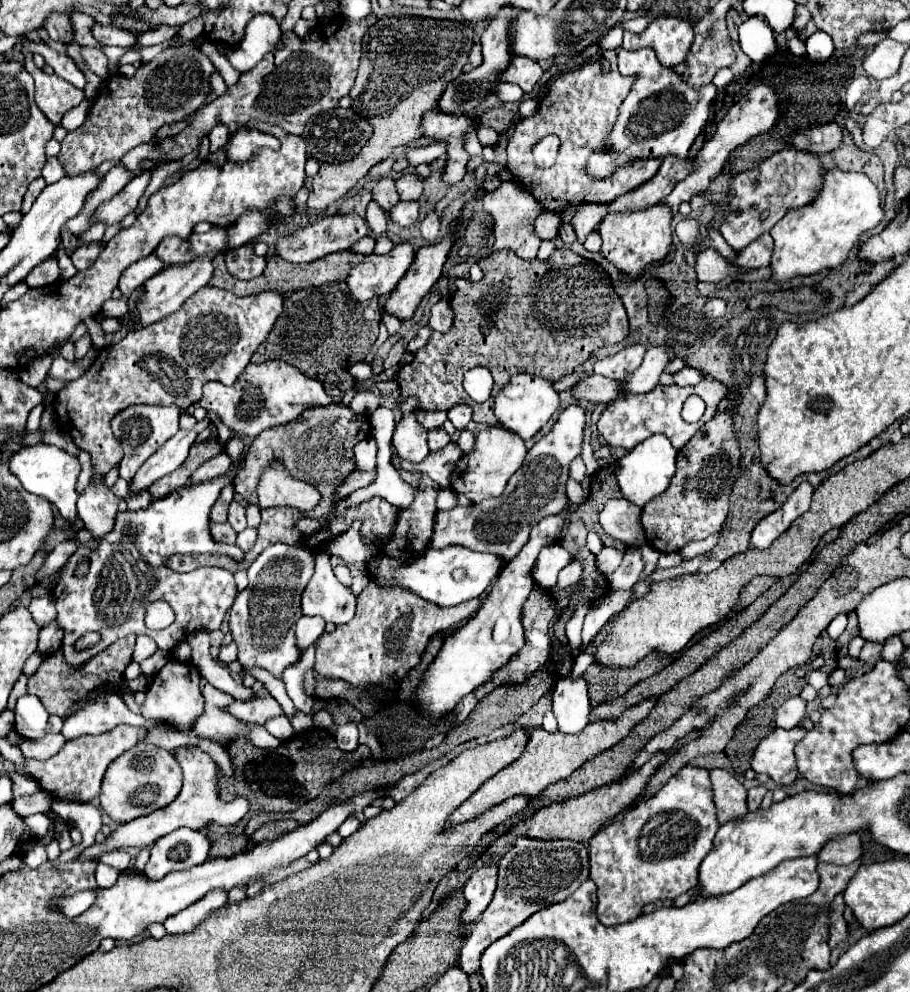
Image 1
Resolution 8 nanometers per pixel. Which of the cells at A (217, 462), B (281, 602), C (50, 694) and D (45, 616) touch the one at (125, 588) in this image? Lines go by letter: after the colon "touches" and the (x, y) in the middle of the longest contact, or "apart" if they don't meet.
A: touches (212, 477)
B: touches (232, 602)
C: touches (96, 653)
D: touches (54, 605)

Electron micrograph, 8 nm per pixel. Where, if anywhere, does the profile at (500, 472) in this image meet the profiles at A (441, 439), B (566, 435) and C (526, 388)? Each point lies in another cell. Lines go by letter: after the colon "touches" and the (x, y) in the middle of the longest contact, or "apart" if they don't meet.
A: apart
B: touches (505, 486)
C: touches (512, 431)

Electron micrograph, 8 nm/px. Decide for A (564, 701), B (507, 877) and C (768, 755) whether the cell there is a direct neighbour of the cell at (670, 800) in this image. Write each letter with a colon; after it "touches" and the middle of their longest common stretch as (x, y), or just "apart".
A: apart
B: touches (589, 859)
C: apart

